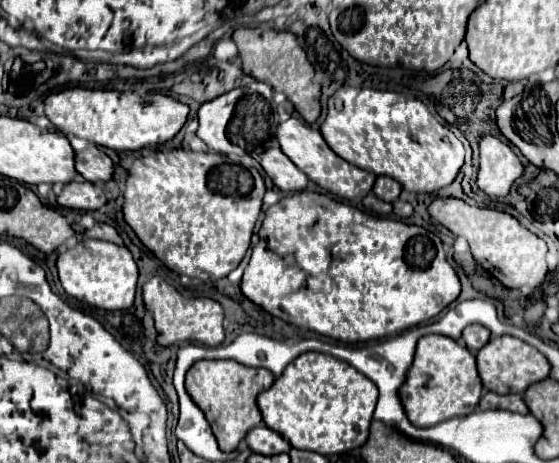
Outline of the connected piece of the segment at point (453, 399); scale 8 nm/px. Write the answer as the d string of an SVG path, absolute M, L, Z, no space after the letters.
M425 335L417 343L415 361L401 387L401 403L415 427L431 427L451 417L469 415L477 409L483 385L477 373L475 355L461 343L445 335Z

